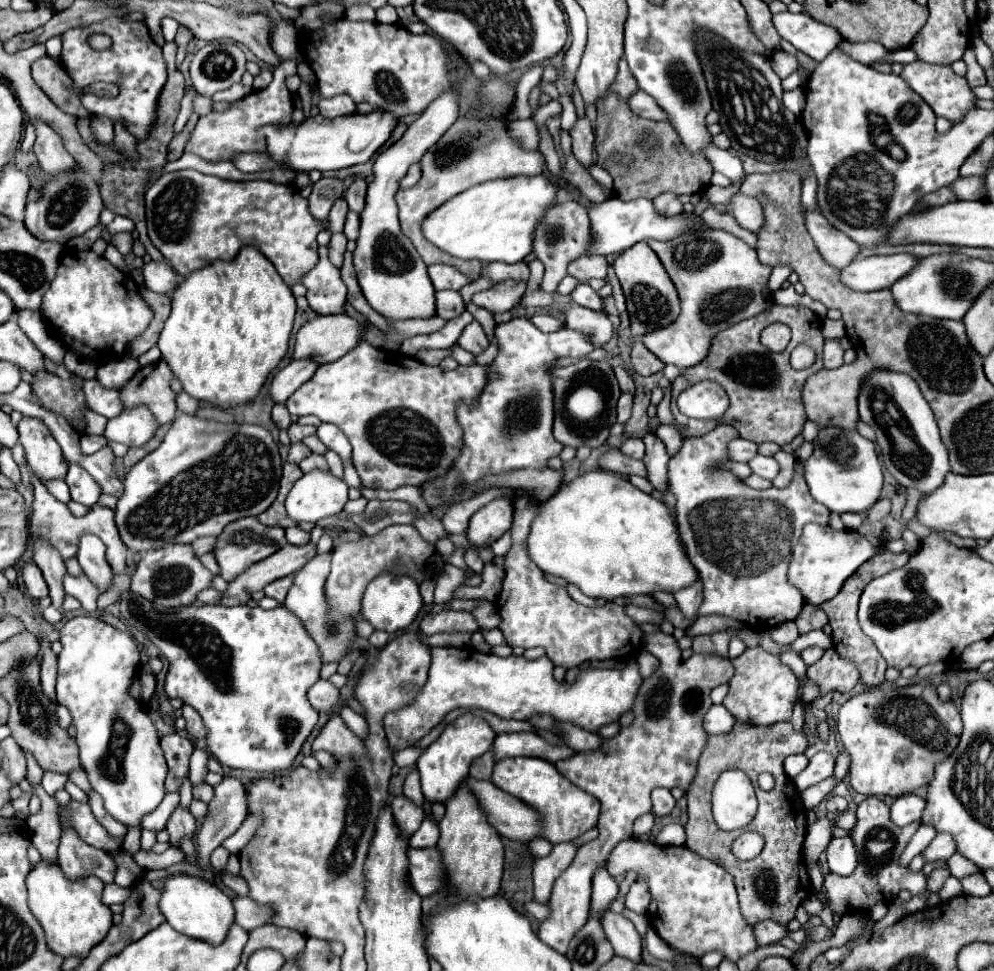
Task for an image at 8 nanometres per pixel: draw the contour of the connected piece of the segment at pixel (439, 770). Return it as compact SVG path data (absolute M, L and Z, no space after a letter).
M473 714L459 716L453 724L449 724L443 734L421 754L417 768L421 774L421 792L427 802L447 802L455 790L461 786L463 778L469 776L469 766L475 758L483 756L495 740L495 732L491 726Z

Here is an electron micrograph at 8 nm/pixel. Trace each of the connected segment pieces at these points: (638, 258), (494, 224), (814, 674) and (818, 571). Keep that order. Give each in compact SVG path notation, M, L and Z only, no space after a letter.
M647 242L635 244L633 248L625 250L621 256L617 256L613 268L615 268L615 274L623 286L623 292L625 292L627 310L631 316L631 334L635 338L639 338L647 332L665 328L677 320L677 316L681 312L679 294L675 290L675 284L671 282L669 274L665 272L663 264L659 262L657 254L649 248Z
M513 176L483 182L457 194L423 222L425 238L443 252L461 260L521 262L533 250L533 236L545 212L557 204L557 184L547 176Z
M829 648L819 662L807 668L807 678L819 684L821 694L827 694L831 690L847 692L859 682L859 672L855 664L849 664L849 660L841 660L837 652Z
M807 524L803 528L801 540L797 542L791 564L789 564L789 582L795 584L807 602L811 604L823 604L837 596L843 582L869 558L873 558L881 548L873 546L865 536L861 536L855 530L835 532L829 526L819 524Z

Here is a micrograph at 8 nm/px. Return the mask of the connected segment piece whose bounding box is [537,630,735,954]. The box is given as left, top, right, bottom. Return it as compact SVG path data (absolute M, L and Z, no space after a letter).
M661 630L655 634L645 634L643 636L645 648L649 652L653 652L653 656L659 658L661 666L659 670L643 680L637 700L635 700L635 722L629 728L621 728L621 732L611 738L611 740L603 740L603 746L595 752L577 752L573 754L573 758L561 760L557 762L557 770L575 786L579 786L581 790L589 792L591 796L595 796L601 802L601 814L599 814L599 836L587 844L583 844L573 860L573 864L557 878L553 892L551 892L551 900L549 900L549 908L551 908L551 916L539 926L539 938L551 946L555 952L559 954L567 954L567 946L573 938L573 934L587 922L587 910L589 910L589 902L591 902L591 878L595 874L595 870L607 862L607 856L611 854L611 850L627 840L633 838L633 822L651 812L651 790L659 784L663 784L663 788L681 788L681 790L689 790L691 780L697 774L697 762L701 752L705 750L707 744L707 732L703 730L703 716L707 714L707 710L711 708L711 690L719 684L727 684L733 678L733 664L729 658L723 658L719 654L693 654L689 660L681 660L681 648L677 646L677 640L673 636L663 634Z

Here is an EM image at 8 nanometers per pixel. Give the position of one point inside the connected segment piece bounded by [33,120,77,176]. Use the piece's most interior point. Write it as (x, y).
(54, 159)

